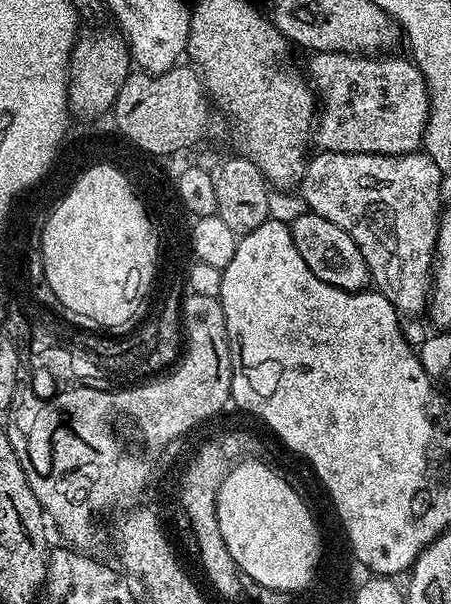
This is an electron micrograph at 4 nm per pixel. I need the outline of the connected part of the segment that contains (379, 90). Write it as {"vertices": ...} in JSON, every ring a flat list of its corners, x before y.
{"vertices":[[322,51,309,58,306,73,320,104,314,139,321,150,375,155,409,155,411,151,421,150,428,124,428,86,411,58,395,59,394,56,392,53,377,57]]}

